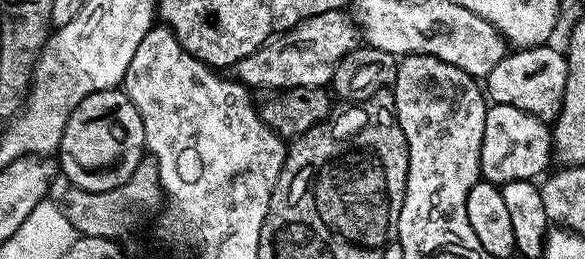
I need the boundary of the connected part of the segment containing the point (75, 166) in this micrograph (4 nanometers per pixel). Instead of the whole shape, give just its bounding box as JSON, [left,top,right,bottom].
[58,88,145,192]

